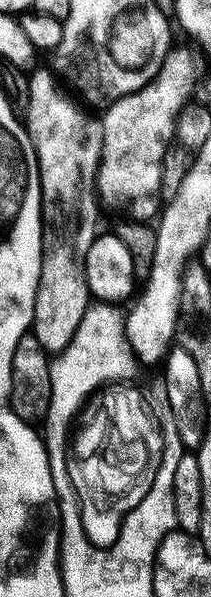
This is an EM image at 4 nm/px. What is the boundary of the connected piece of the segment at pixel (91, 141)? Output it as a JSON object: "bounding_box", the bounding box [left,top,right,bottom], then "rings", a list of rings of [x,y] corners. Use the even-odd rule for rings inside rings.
{"bounding_box":[25,70,103,355],"rings":[[[32,70],[28,81],[30,103],[25,112],[25,124],[39,160],[45,226],[33,336],[48,355],[58,355],[69,347],[77,335],[77,327],[81,327],[81,319],[85,319],[87,306],[93,301],[87,286],[85,259],[89,255],[89,247],[93,247],[95,238],[101,232],[101,197],[97,192],[97,182],[99,161],[103,158],[103,122],[98,116],[90,117],[78,100],[70,101],[49,70]]]}

